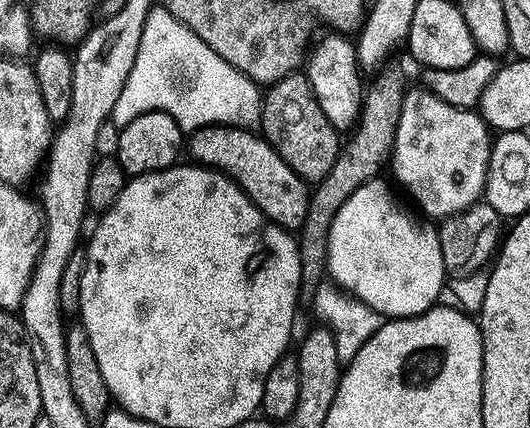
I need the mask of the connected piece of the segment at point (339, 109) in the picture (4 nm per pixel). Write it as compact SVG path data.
M342 34L326 35L330 36L324 37L322 41L319 39L313 45L304 65L304 75L320 102L320 110L324 110L324 118L328 118L328 122L332 122L336 129L350 130L354 128L362 111L364 99L364 82L362 84L358 77L360 69L356 44L353 39Z

